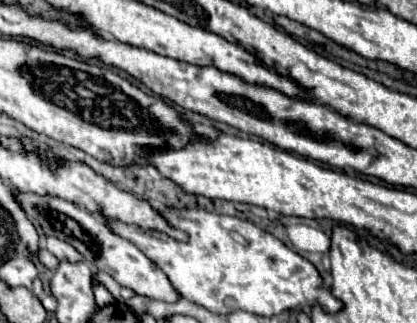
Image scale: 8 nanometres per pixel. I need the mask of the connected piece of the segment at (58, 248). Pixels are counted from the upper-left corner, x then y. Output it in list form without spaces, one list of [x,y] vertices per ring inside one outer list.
[[[48,237],[46,239],[46,249],[54,255],[54,257],[58,257],[60,261],[70,261],[70,263],[76,263],[76,261],[82,261],[84,257],[72,247],[72,245],[68,245],[66,241],[60,241],[60,239],[54,239],[54,237]]]

